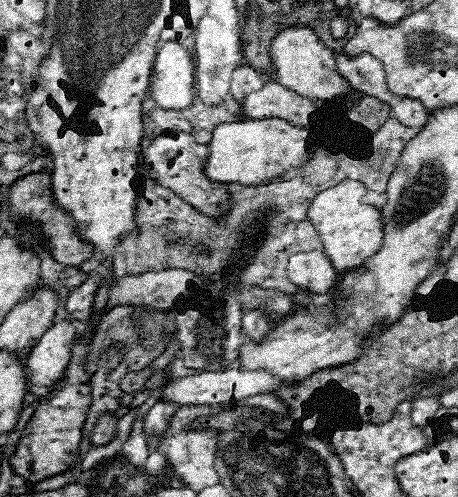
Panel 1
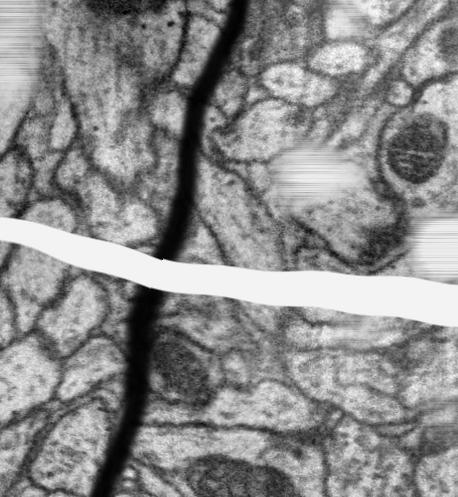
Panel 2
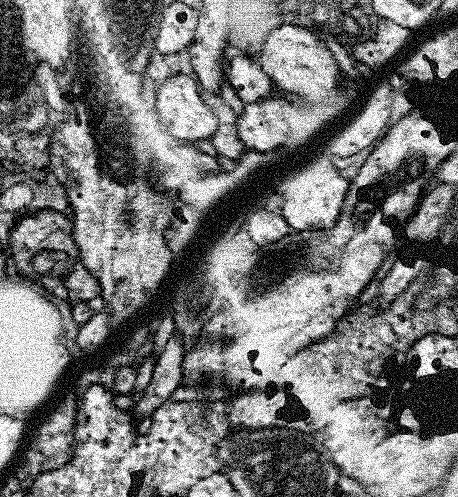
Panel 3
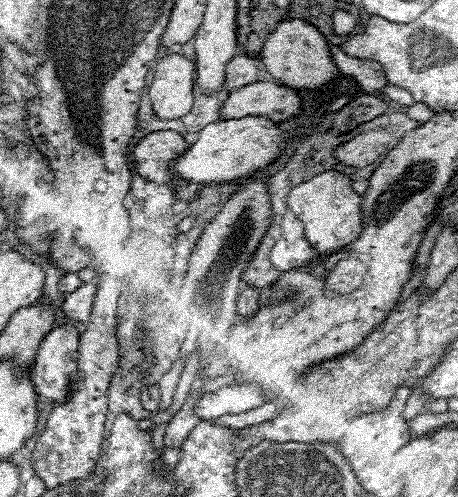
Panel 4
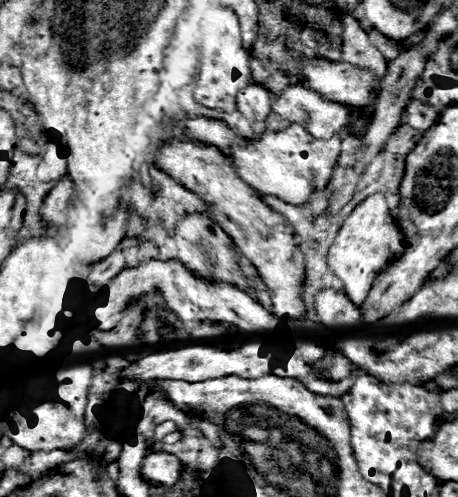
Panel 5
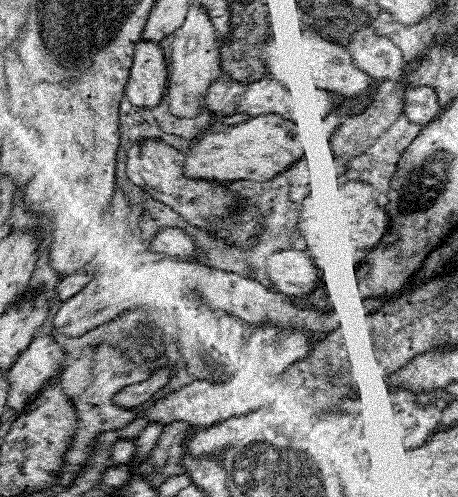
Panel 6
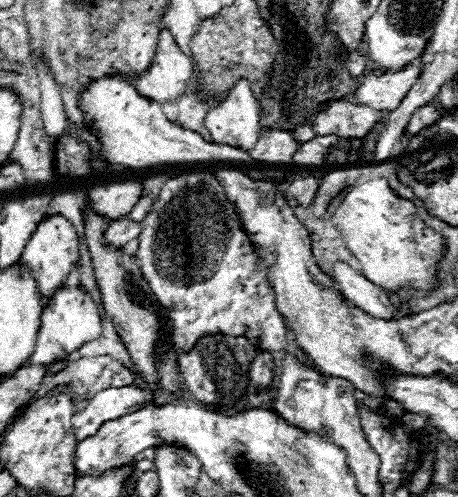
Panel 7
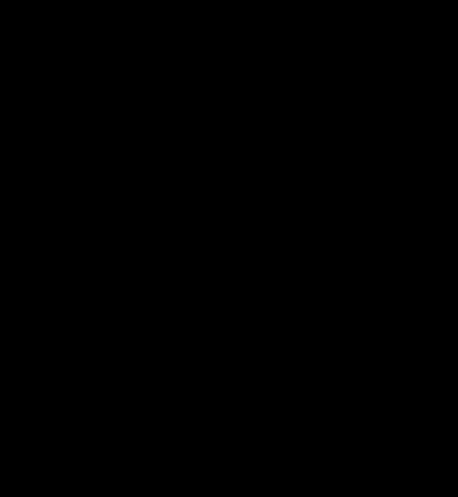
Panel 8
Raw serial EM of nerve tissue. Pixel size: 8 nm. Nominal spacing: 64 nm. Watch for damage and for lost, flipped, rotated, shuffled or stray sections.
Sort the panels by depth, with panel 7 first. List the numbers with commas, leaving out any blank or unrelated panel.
7, 2, 5, 6, 1, 4, 3

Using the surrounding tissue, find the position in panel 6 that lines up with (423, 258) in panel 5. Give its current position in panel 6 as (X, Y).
(417, 242)

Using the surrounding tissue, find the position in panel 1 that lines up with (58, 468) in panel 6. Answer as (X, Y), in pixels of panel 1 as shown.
(78, 452)

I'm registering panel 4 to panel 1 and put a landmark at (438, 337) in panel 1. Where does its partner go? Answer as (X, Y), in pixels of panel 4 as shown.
(438, 319)

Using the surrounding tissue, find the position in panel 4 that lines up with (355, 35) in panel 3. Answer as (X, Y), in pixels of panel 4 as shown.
(345, 28)

